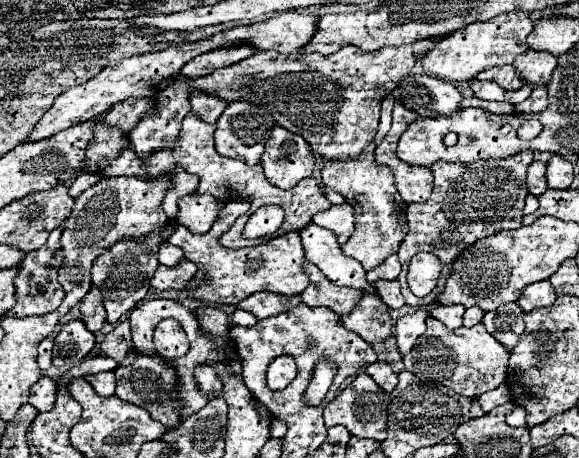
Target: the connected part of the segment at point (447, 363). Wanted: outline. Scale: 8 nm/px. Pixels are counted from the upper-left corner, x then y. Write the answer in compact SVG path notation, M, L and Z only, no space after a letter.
M429 317L427 333L417 339L415 349L403 357L403 363L405 369L409 369L421 381L451 387L455 393L465 397L479 397L481 393L491 391L505 381L507 359L507 349L485 331L483 323L477 323L471 329L459 327L451 331L441 321Z

